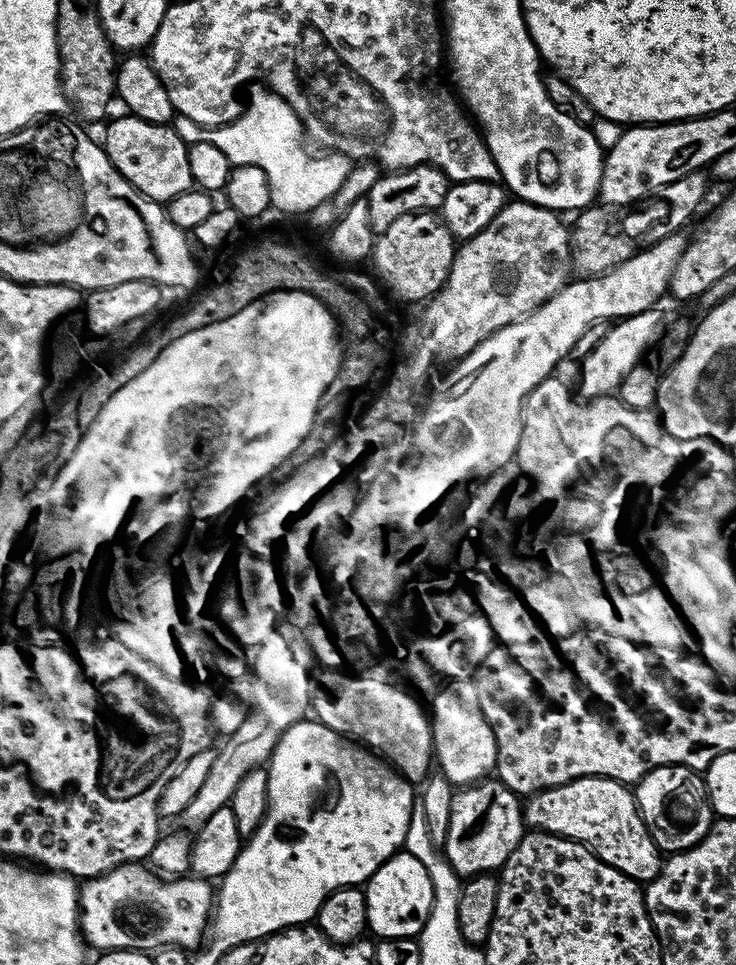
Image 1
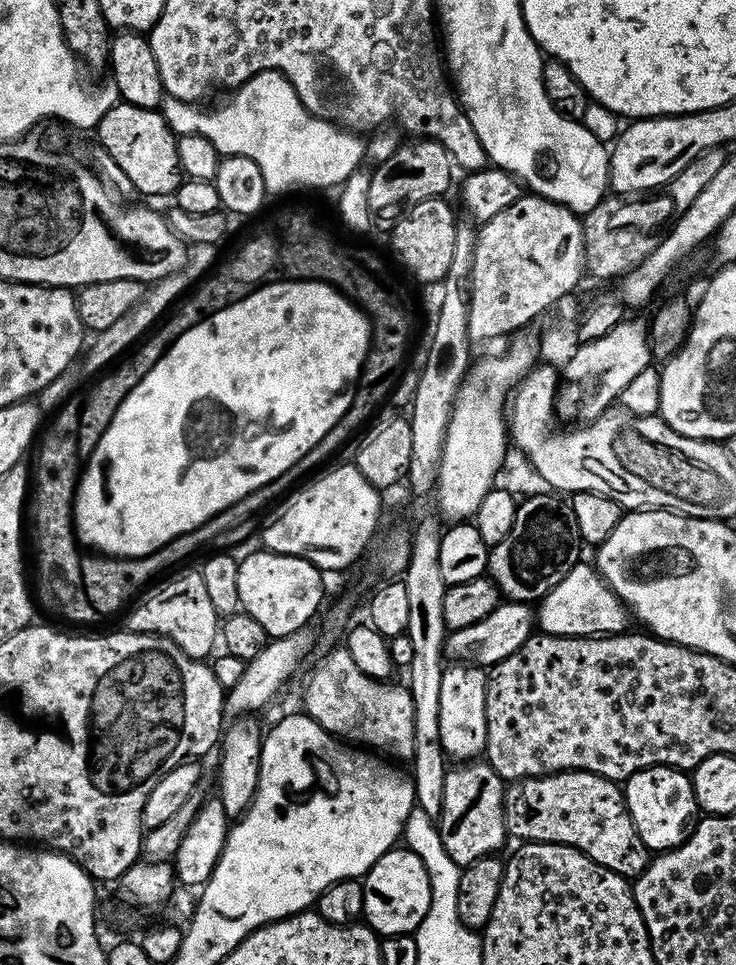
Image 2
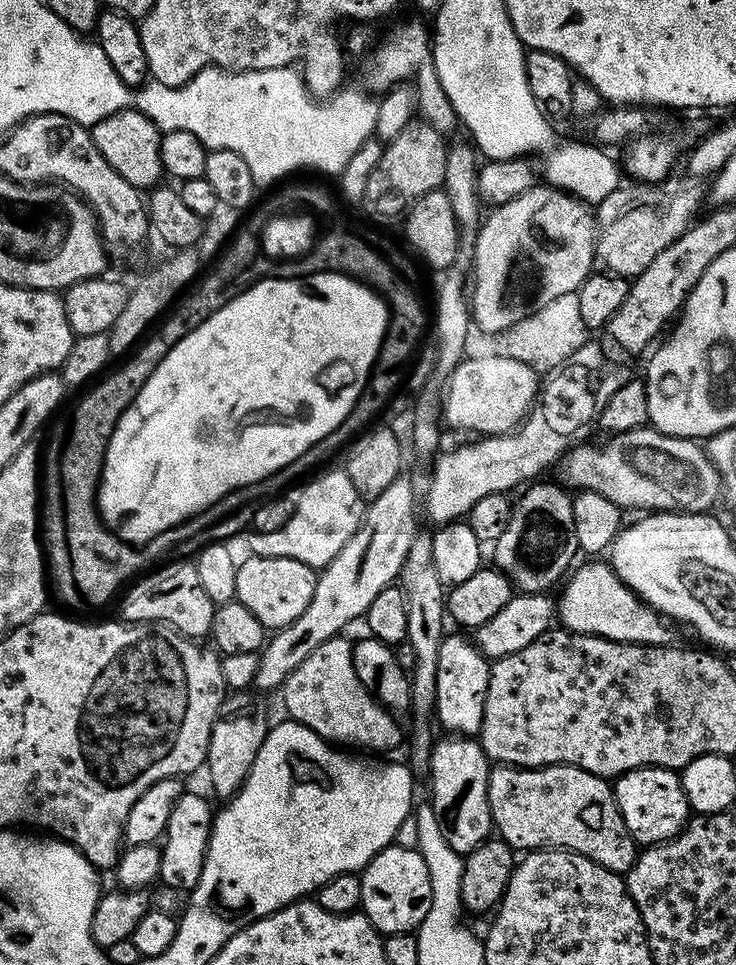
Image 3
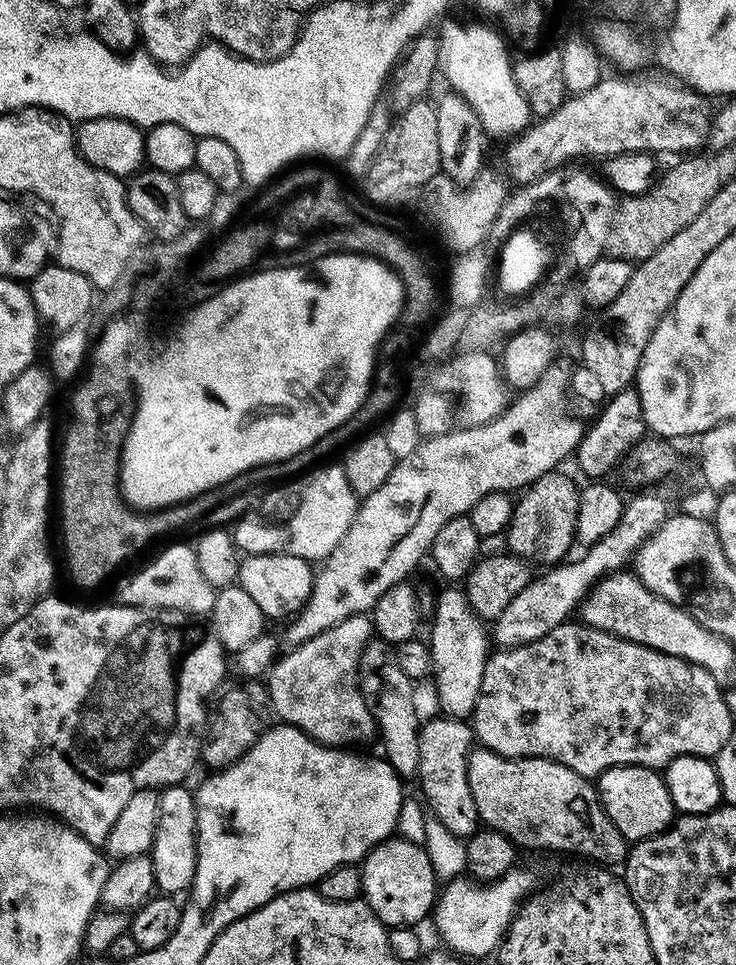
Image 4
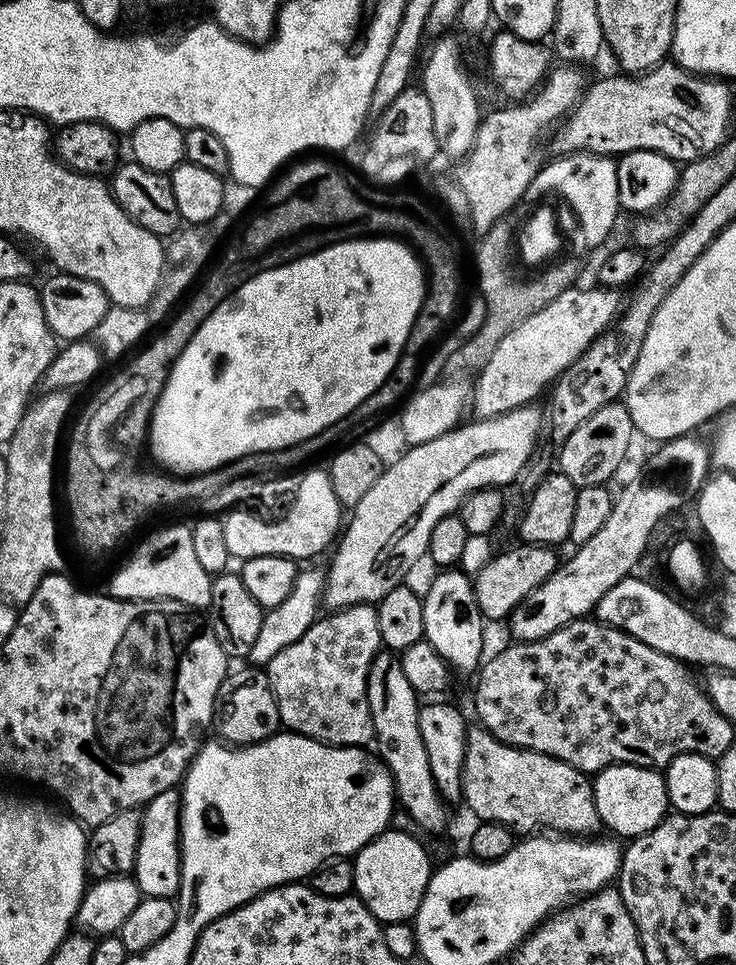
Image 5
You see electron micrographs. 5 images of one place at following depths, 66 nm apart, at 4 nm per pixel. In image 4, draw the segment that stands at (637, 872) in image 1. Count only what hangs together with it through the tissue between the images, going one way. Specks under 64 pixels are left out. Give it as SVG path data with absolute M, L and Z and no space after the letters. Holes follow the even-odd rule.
M487 750L473 751L468 760L468 769L471 770L470 790L480 814L480 824L506 834L506 838L515 842L517 849L545 848L548 852L577 852L580 856L589 856L592 859L589 861L604 866L620 866L627 860L629 841L625 840L618 826L614 826L610 814L604 809L597 785L589 777L541 756L503 756Z

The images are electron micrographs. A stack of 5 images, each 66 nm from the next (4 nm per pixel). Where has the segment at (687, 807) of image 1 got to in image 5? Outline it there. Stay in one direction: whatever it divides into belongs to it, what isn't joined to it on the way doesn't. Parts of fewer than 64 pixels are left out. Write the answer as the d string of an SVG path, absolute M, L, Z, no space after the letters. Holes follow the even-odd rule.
M614 763L595 773L592 793L601 825L624 836L623 838L641 836L654 830L654 826L661 824L670 812L663 771L653 767L643 768L640 764Z

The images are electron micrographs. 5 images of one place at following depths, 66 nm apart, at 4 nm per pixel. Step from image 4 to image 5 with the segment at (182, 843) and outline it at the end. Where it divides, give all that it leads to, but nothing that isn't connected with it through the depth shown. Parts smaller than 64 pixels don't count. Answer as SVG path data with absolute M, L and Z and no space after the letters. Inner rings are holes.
M168 788L148 801L140 816L140 837L134 879L141 897L172 900L180 890L180 794Z

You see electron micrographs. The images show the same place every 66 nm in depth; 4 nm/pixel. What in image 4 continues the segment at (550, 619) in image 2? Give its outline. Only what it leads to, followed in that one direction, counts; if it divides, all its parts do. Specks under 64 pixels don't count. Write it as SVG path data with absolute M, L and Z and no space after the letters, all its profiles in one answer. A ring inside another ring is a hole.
M621 570L608 573L588 591L578 609L578 616L590 628L694 662L694 626L700 623L687 607L680 606L651 592L631 571Z

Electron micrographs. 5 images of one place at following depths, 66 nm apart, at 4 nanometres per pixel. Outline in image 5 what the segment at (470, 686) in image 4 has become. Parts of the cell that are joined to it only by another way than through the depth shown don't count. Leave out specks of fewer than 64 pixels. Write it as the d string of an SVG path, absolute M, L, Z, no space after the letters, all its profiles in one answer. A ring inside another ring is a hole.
M440 570L435 574L432 585L428 588L428 593L423 593L421 610L422 610L422 626L423 639L427 640L430 646L434 646L434 650L438 650L438 654L448 664L449 669L460 672L475 673L481 667L484 652L484 627L486 621L480 615L480 607L476 601L476 595L472 589L472 580L464 577L462 573L456 572L460 570Z

